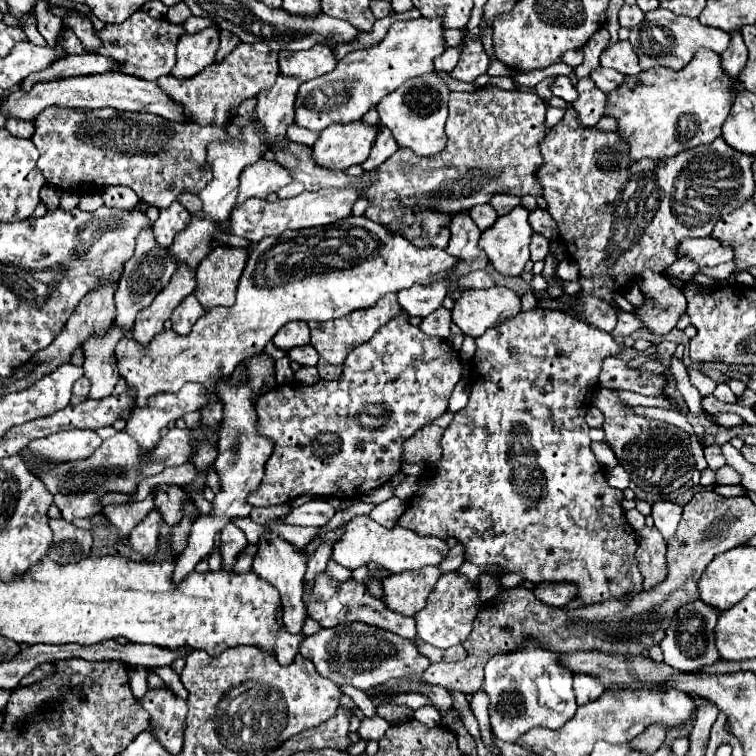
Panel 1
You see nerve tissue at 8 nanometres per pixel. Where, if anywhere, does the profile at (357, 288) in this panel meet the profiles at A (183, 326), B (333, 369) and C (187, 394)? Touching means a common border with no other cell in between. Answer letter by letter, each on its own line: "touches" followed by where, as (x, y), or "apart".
A: touches (191, 326)
B: touches (353, 310)
C: touches (175, 392)

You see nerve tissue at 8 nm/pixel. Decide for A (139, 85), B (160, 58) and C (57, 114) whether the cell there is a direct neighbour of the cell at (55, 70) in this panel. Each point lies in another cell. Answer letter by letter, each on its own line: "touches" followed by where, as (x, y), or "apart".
A: touches (68, 77)
B: touches (108, 57)
C: apart

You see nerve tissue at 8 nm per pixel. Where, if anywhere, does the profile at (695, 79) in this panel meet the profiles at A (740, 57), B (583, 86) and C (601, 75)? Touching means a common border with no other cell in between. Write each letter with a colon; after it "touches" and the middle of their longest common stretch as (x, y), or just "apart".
A: touches (724, 69)
B: touches (606, 103)
C: touches (619, 86)

